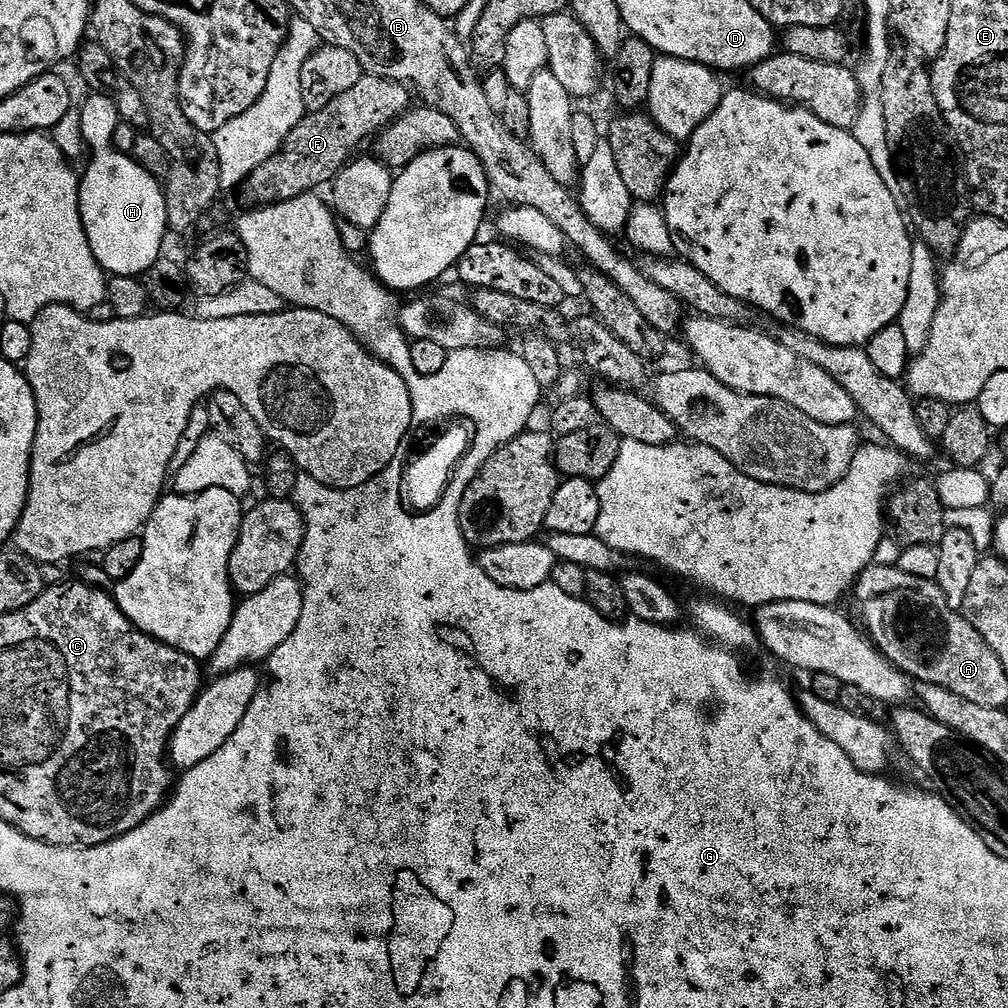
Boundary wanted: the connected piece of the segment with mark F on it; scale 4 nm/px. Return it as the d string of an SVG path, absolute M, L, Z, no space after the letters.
M365 74L351 90L345 90L342 94L338 94L338 98L334 98L334 102L322 106L322 110L305 114L298 122L298 126L294 126L294 130L290 130L290 134L284 139L283 146L270 159L262 162L255 170L248 173L246 189L248 188L248 196L253 200L253 205L278 204L281 200L293 200L299 196L315 193L320 190L316 188L322 187L323 184L324 187L331 185L336 175L357 155L356 147L363 140L371 141L389 124L393 124L398 117L408 111L410 107L408 92L409 89L396 80Z

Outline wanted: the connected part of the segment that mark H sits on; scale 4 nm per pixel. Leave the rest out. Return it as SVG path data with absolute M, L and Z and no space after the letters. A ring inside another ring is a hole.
M99 94L100 96L92 96L85 104L79 105L80 117L82 118L82 138L85 145L93 152L96 157L88 164L88 169L82 172L80 176L80 213L82 214L82 222L84 223L84 229L86 230L86 238L90 242L90 250L94 250L94 258L98 258L98 262L104 267L105 273L114 276L134 276L137 278L143 277L144 272L150 266L154 266L156 260L161 259L162 253L160 252L164 248L164 235L169 235L170 229L168 226L168 211L166 210L166 198L164 197L164 190L161 181L158 181L146 171L137 160L133 160L131 155L113 154L114 147L112 145L112 139L114 138L114 130L117 129L118 124L121 122L120 115L118 114L118 106L115 99L107 94Z

